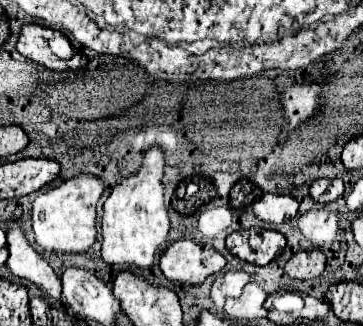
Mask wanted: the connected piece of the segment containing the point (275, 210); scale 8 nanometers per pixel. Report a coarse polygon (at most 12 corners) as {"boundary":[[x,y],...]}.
{"boundary":[[264,194],[252,204],[260,220],[280,224],[298,214],[292,196]]}

